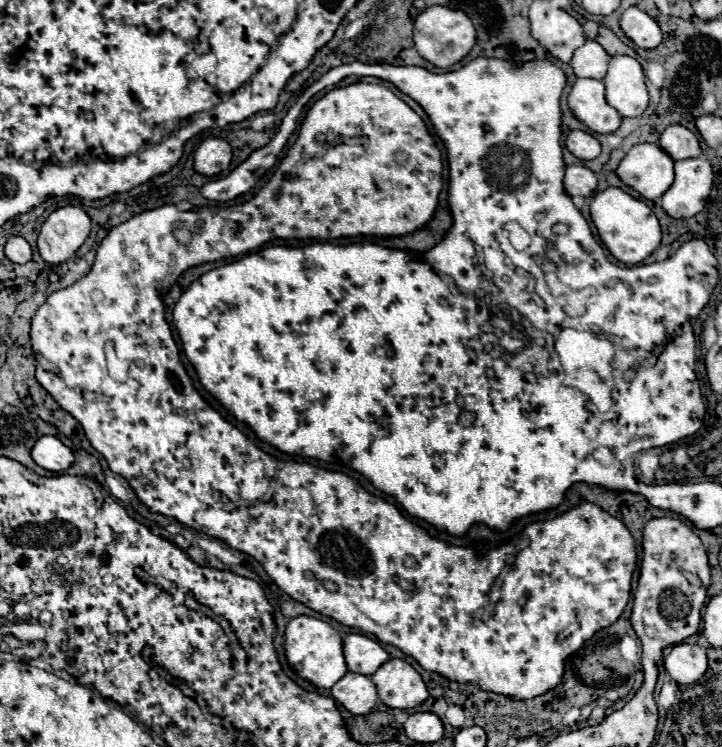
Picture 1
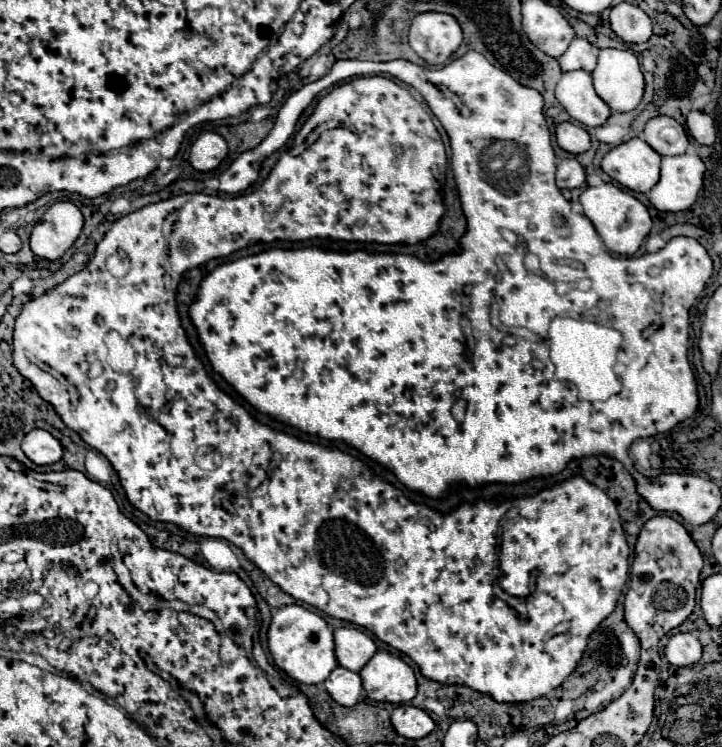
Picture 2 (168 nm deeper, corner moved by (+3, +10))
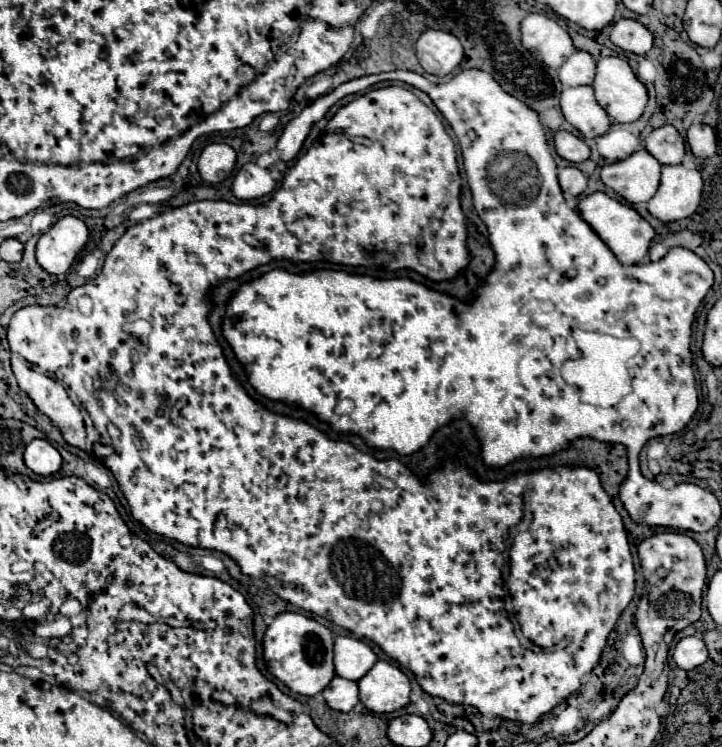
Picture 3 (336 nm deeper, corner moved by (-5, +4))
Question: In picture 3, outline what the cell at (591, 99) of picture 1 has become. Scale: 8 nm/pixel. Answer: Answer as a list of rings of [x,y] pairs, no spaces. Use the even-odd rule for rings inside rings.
[[[591,85],[565,87],[561,93],[561,111],[585,137],[599,137],[611,127],[611,119],[597,103]]]

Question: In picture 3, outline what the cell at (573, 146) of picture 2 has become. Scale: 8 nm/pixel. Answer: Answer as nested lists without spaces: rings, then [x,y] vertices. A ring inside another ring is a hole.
[[[559,131],[555,135],[555,149],[557,149],[559,157],[563,157],[571,163],[583,163],[591,155],[591,149],[587,147],[587,143],[569,131]]]

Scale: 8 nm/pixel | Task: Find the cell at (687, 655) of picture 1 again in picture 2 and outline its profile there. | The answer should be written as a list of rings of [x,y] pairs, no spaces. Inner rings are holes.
[[[677,633],[669,637],[665,647],[665,657],[675,667],[693,665],[701,659],[701,643],[695,633]]]

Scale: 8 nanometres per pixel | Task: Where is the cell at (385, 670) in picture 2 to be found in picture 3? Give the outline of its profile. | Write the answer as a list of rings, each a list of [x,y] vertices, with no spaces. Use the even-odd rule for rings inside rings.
[[[377,661],[371,671],[359,679],[359,699],[373,713],[391,713],[409,705],[411,681],[389,661]]]

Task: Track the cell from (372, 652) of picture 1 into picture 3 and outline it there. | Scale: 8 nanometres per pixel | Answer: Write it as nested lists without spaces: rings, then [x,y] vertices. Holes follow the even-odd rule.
[[[351,635],[335,639],[335,673],[343,679],[359,681],[375,665],[377,655],[373,649]]]

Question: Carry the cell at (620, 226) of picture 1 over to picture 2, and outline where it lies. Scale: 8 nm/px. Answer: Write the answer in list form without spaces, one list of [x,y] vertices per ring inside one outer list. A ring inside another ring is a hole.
[[[603,183],[597,187],[587,187],[581,197],[579,197],[581,205],[583,205],[583,213],[591,219],[591,223],[595,225],[597,233],[601,235],[603,243],[607,245],[609,251],[619,253],[619,255],[633,255],[641,243],[645,241],[647,233],[651,231],[651,217],[647,207],[637,201],[629,191],[623,191],[621,187],[613,185],[613,183]]]

